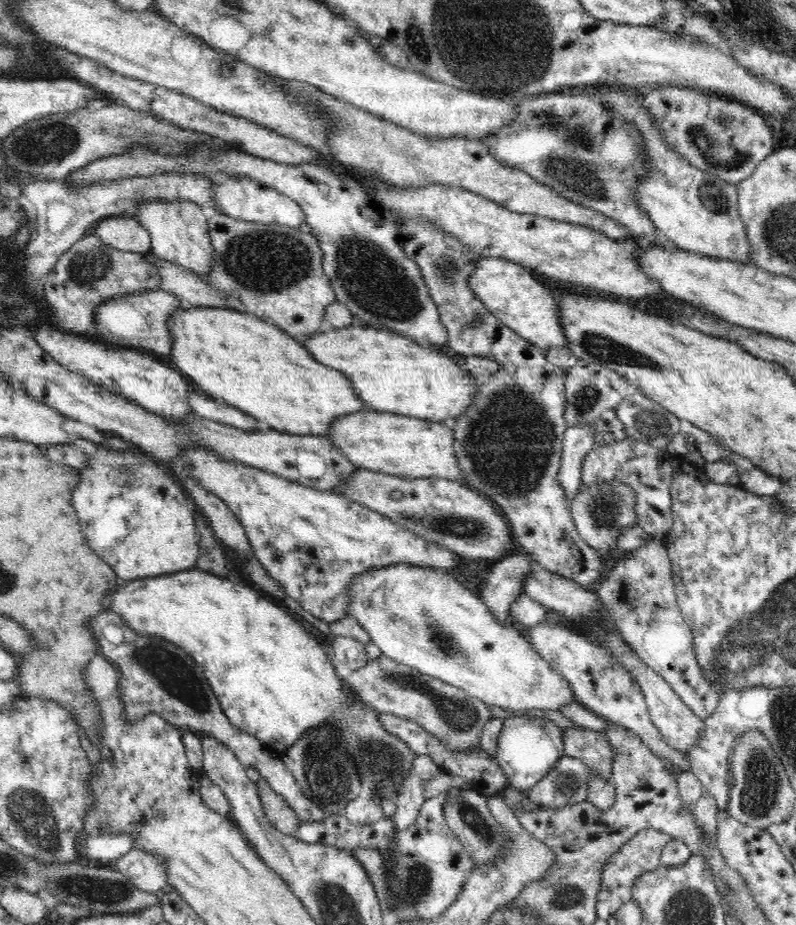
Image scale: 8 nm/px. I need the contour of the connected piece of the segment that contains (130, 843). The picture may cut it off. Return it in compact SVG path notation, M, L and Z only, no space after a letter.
M127 832L85 836L86 858L96 862L108 862L120 858L134 849L135 838Z

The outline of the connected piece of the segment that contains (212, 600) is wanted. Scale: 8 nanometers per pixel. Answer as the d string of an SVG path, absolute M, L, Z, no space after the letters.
M195 567L159 577L134 579L114 586L114 590L110 590L106 596L109 612L119 614L130 630L140 636L164 638L188 652L198 666L205 670L209 686L218 697L229 722L236 729L261 740L270 752L283 755L304 731L316 730L318 726L329 724L342 733L342 745L358 769L361 782L372 787L376 803L381 804L381 800L386 797L395 800L402 782L408 780L408 775L414 774L413 758L416 753L408 743L380 725L380 713L370 709L370 706L364 706L359 698L344 687L344 681L336 676L328 659L327 643L318 642L257 588Z

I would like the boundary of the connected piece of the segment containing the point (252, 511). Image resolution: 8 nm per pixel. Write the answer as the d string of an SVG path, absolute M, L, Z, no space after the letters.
M186 448L186 450L181 452L179 457L174 457L173 460L170 460L170 462L167 463L167 465L176 478L186 478L187 476L187 478L199 482L204 490L215 494L220 500L223 500L224 504L227 504L227 507L235 514L235 517L244 527L244 530L247 532L249 543L254 551L255 558L260 561L260 564L268 571L268 574L281 586L281 588L283 588L283 591L290 596L290 598L296 599L296 602L298 602L306 612L309 612L312 616L315 616L324 622L333 623L348 615L349 598L351 596L349 596L347 588L351 585L351 580L354 575L375 569L376 567L385 567L398 563L414 565L416 567L432 567L433 569L452 573L452 570L456 570L456 566L460 564L459 557L465 559L465 563L470 561L470 559L465 558L464 556L459 556L447 548L442 548L433 542L416 536L413 532L408 532L407 530L396 526L394 522L390 522L390 520L384 515L378 514L366 506L362 506L359 502L354 502L353 500L337 495L334 492L316 490L294 481L289 481L288 479L270 474L262 469L257 469L250 465L244 465L244 463L240 463L240 461L228 461L222 457L218 457L218 455L214 455L212 450L207 450L206 448L198 448L198 450L197 448Z

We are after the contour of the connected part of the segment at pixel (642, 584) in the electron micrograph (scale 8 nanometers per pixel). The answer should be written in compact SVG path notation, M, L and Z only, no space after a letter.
M648 539L639 549L625 551L623 558L617 560L601 583L597 585L596 593L601 603L607 608L609 618L615 622L614 628L621 633L627 645L637 652L637 656L649 668L652 668L654 673L664 678L682 702L704 721L716 711L720 692L712 689L712 685L702 675L702 669L698 665L691 628L686 624L677 603L672 570L672 561L665 543L656 539Z

